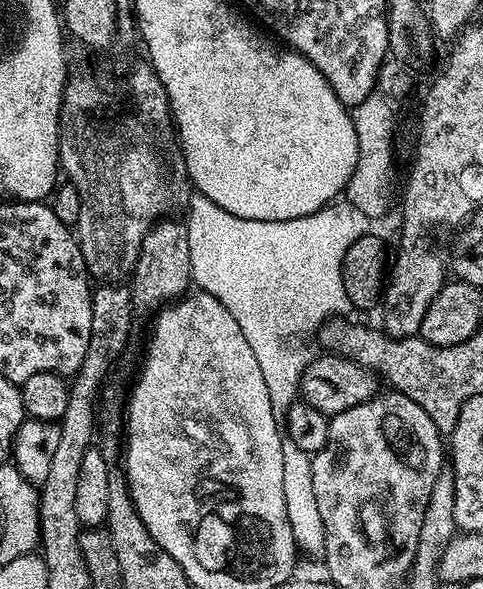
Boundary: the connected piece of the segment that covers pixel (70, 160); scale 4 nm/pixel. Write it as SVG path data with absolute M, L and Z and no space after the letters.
M154 67L136 70L136 78L132 78L132 94L136 94L136 114L120 126L120 134L128 134L128 142L108 142L108 130L100 130L100 122L96 122L92 114L84 114L84 106L80 106L84 98L76 94L76 86L64 90L64 105L60 112L60 164L63 173L68 173L67 181L78 188L82 200L82 212L74 230L89 275L93 279L101 278L98 280L104 284L116 284L127 279L135 271L142 240L153 225L165 216L175 215L172 214L175 210L183 211L190 201L188 169L174 133L168 93Z

